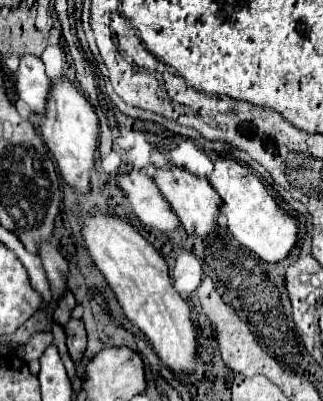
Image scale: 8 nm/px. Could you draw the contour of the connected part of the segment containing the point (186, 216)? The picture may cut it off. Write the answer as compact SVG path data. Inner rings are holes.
M157 167L153 181L159 187L159 191L163 193L163 197L169 201L171 209L175 211L175 215L179 217L181 225L185 227L185 231L189 235L205 237L217 227L217 213L219 213L221 199L219 199L219 195L215 195L215 191L211 189L207 179L201 179L181 167Z

